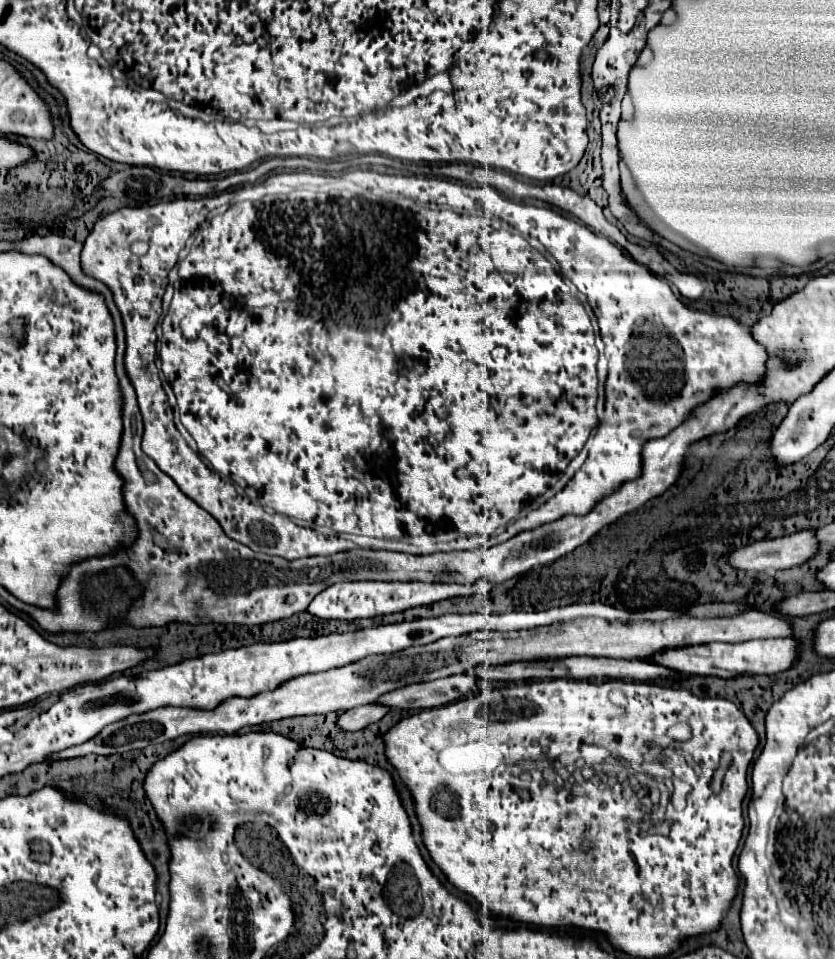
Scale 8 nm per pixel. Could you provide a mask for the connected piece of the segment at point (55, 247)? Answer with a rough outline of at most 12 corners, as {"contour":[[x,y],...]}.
{"contour":[[64,236],[12,244],[22,254],[42,254],[80,288],[112,294],[80,268],[82,244]]}

